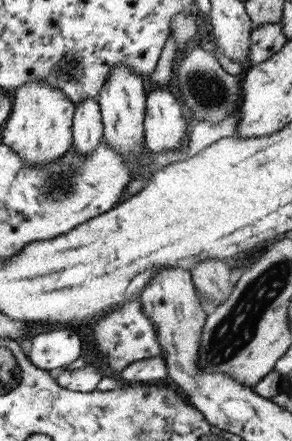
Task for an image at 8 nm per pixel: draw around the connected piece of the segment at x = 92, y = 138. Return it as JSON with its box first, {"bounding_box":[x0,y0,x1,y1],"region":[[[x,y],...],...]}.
{"bounding_box":[72,98,104,156],"region":[[[96,98],[83,99],[75,105],[72,129],[75,150],[81,156],[93,154],[104,139],[101,109]]]}

